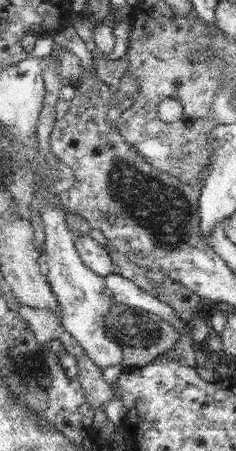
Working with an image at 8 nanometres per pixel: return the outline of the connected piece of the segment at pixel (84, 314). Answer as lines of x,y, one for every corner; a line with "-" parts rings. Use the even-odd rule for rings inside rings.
45,203
41,210
45,238
44,252
47,258
47,280
59,303
58,310
63,330
67,331
81,345
93,363
101,369
123,361
121,347
107,340
104,317
111,309
113,300
105,296
106,279
94,273
82,263
75,248
76,234
67,226
67,213
59,205

